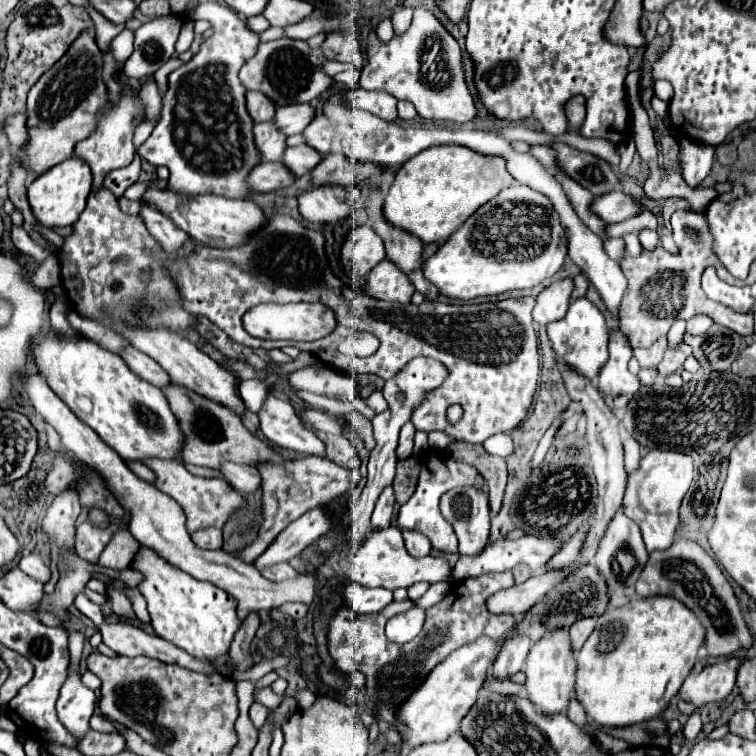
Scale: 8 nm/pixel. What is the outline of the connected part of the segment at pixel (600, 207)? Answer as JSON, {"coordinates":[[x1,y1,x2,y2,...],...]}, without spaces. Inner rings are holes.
{"coordinates":[[619,189,603,193,593,199,589,205,591,213,595,213,603,223,619,223,629,217,635,217,641,211,639,201,629,195,623,195]]}

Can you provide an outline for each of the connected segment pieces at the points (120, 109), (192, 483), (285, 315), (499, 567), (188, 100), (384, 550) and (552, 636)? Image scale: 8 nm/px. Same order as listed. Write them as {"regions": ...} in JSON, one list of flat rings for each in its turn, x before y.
{"regions":[[[125,95,121,101,113,103,109,109,103,111,103,115,99,117,99,123,97,123,97,129,83,141,79,141,75,145,75,157,83,159,91,173,93,173,93,187,91,191,99,191,103,189,101,187,101,181,105,179,105,173,113,171,113,169,119,169,119,167,125,167,133,161,133,155,135,155,135,147,133,147,133,117,137,113,143,113,143,103,139,97,133,97,133,95]],[[147,459,143,461,151,471,155,471,157,475,157,481,155,481,155,487,163,493,167,493,169,497,173,497,181,509,185,511,187,515,187,531,193,533,197,529,205,529,205,527,223,527,239,509,245,509,247,507,247,501,243,495,239,495,225,479,207,479,207,477,197,477,197,475,191,475,181,461,173,459,173,461,167,461,167,459]],[[267,303,253,307,245,315,245,327,253,337,259,339,295,339,295,341,315,341,329,335,335,329,335,315,321,303,289,303,277,305]],[[523,537,523,539,501,539,495,543,489,543,479,555,475,557,459,557,459,561,455,563,455,581,463,581,471,575,483,575,487,571,511,571,517,563,525,561,535,573,543,571,545,565,549,563,549,559,559,551,559,547,563,545,563,539,555,539,555,537]],[[215,1,201,3,195,15,213,23,213,35,201,43,199,53,193,55,189,63,185,63,183,67,175,69,169,75,169,85,167,85,167,91,163,93,161,119,155,125,149,139,139,147,139,155,147,159,149,163,165,165,171,171,167,189,173,193,179,191,179,195,193,195,193,197,209,193,209,195,221,195,221,197,233,197,233,199,249,199,251,195,255,195,255,191,247,185,245,179,249,171,261,161,261,155,253,141,253,133,251,133,253,119,245,107,247,89,243,87,239,79,239,69,245,65,247,59,251,59,251,55,257,53,259,35,253,33,247,27,247,23,235,11,231,11,231,7,215,3]],[[373,529,363,541,363,545,355,551,353,559,349,563,341,563,341,567,347,577,363,583,365,587,383,587,391,591,399,587,407,589,419,581,425,581,429,585,439,581,453,583,453,567,449,565,449,561,445,557,433,557,433,555,427,555,421,559,411,557,403,545,403,537,399,529,383,529,383,531]],[[559,627,543,635,539,641,533,643,527,663,525,663,525,675,527,675,527,695,539,711,553,715,553,713,567,713,567,705,575,687,575,673,577,673,577,659,573,653,571,637,567,627]]]}

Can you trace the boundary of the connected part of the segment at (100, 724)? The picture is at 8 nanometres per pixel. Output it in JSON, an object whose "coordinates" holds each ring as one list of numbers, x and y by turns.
{"coordinates":[[95,715,95,717,93,717,91,727,93,727,95,731,103,731,103,733,113,733,113,731,115,731,115,725,113,725,109,719,101,717,101,715]]}

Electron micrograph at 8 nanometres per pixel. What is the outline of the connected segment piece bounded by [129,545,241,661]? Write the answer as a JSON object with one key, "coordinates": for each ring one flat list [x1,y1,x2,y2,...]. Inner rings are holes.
{"coordinates":[[139,545,139,551,129,567,143,575,143,581,137,585,137,589,147,601,147,611,153,621,151,625,159,637,175,643,199,659,217,661,229,651,241,621,235,615,237,603,231,595,227,595,227,591,215,587,213,583,191,577,145,545]]}

